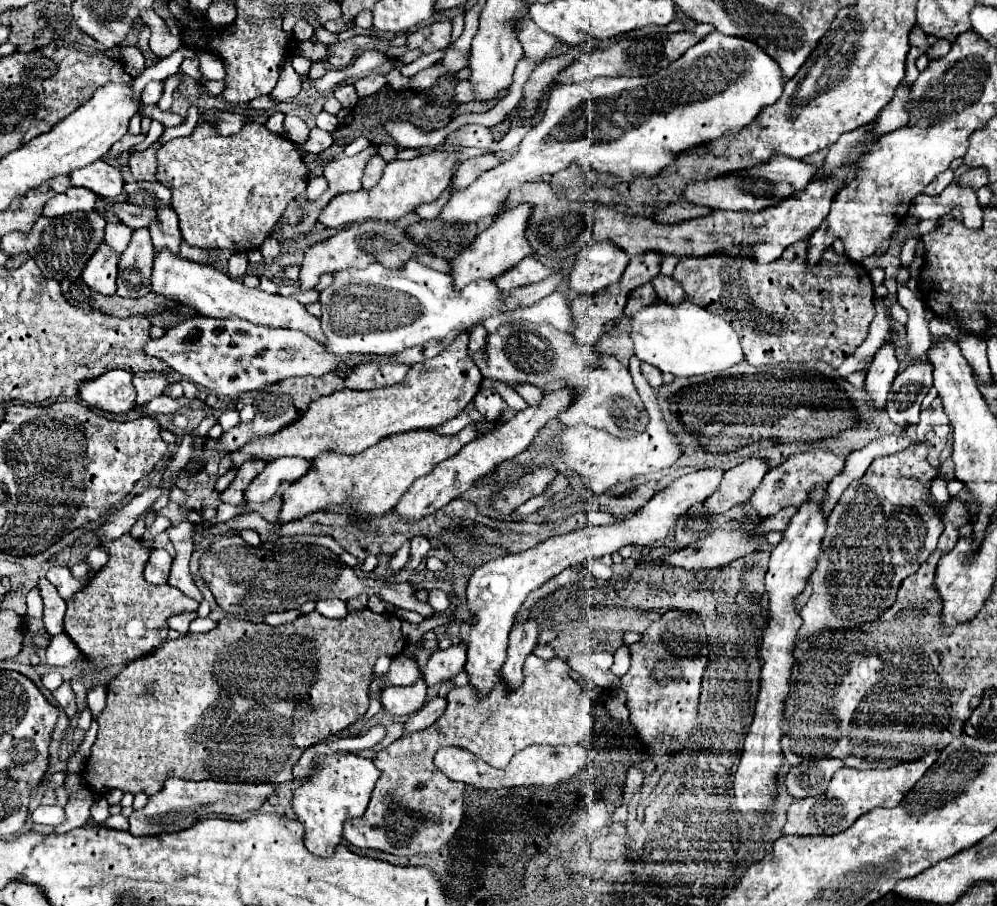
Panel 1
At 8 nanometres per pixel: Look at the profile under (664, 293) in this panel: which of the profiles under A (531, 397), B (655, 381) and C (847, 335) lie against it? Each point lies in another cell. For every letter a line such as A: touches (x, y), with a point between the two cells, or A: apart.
A: apart
B: apart
C: touches (680, 284)

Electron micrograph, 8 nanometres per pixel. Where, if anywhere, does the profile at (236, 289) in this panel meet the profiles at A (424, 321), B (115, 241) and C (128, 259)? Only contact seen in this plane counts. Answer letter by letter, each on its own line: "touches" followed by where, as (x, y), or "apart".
A: touches (322, 330)
B: apart
C: touches (150, 271)

